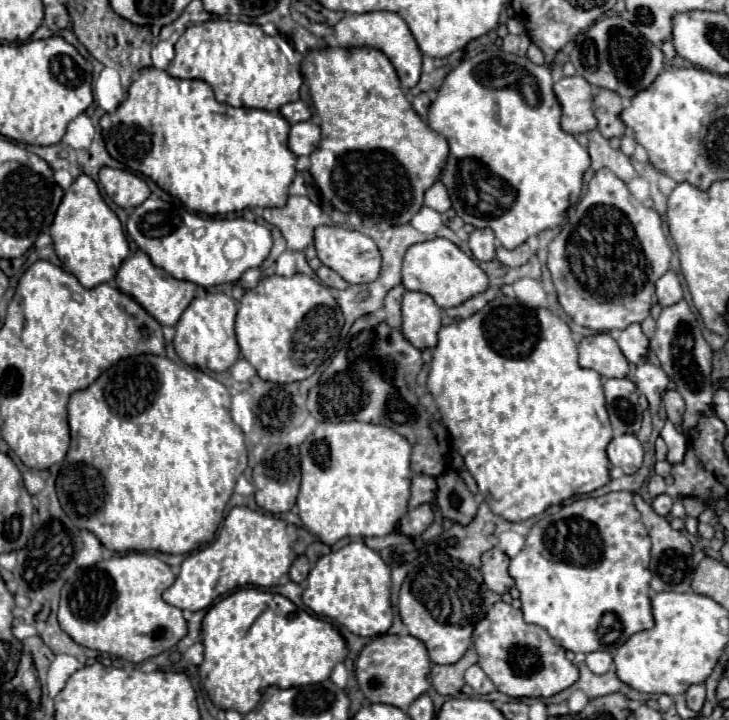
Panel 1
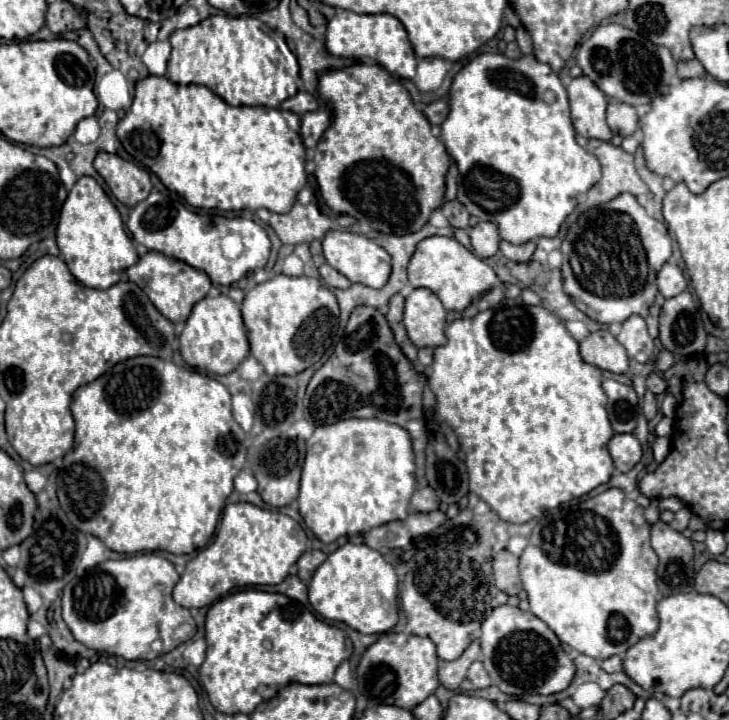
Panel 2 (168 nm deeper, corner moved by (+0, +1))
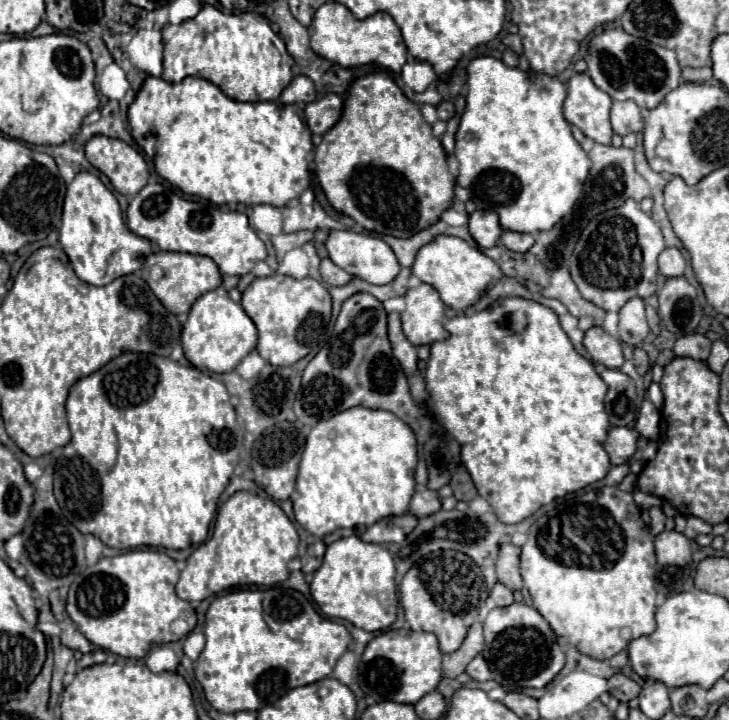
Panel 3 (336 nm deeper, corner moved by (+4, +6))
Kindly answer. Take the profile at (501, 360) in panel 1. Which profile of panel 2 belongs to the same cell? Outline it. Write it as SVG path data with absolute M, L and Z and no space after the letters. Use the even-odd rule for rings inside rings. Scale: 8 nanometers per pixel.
M520 297L518 299L504 299L496 307L480 311L476 317L461 318L452 321L446 327L446 339L448 343L434 349L434 363L428 369L428 387L436 395L436 417L440 421L446 421L450 427L454 427L454 433L458 435L460 449L466 453L466 467L470 477L470 491L474 491L482 501L486 501L492 511L498 513L502 521L508 523L526 523L530 520L544 519L546 511L554 509L564 501L570 501L574 497L582 497L588 491L592 491L598 485L604 485L610 481L614 463L606 449L608 441L612 439L612 427L606 413L606 397L602 389L602 371L594 365L588 365L582 361L578 353L578 343L572 339L572 335L566 331L564 323L544 307L526 305Z

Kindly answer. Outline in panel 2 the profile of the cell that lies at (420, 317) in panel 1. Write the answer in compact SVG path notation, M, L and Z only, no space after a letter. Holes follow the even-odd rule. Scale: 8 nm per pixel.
M414 289L406 297L404 327L416 347L438 347L446 343L446 309L430 289Z

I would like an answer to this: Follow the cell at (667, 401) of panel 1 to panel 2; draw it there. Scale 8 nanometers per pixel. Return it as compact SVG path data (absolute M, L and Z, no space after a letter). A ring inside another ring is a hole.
M650 375L646 379L646 387L652 391L652 393L668 393L668 383L664 379L660 379L660 375Z

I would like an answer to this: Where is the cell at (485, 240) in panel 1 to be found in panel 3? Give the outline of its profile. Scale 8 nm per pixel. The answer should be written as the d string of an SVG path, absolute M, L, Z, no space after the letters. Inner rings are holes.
M476 210L470 214L470 234L480 248L492 248L498 244L502 228L496 212Z

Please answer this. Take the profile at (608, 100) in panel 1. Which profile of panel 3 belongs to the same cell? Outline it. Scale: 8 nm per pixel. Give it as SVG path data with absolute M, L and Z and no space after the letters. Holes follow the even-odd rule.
M624 100L624 102L614 102L612 104L612 128L616 134L626 136L630 132L640 132L644 128L642 122L642 110L634 100Z

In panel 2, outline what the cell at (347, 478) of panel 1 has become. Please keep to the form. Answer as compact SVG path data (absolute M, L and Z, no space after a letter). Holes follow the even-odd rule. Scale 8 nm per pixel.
M344 419L332 425L316 427L314 435L306 441L306 449L308 453L297 497L298 510L304 526L322 543L332 543L344 535L366 533L408 515L408 503L416 487L416 465L412 441L406 429L380 419Z

